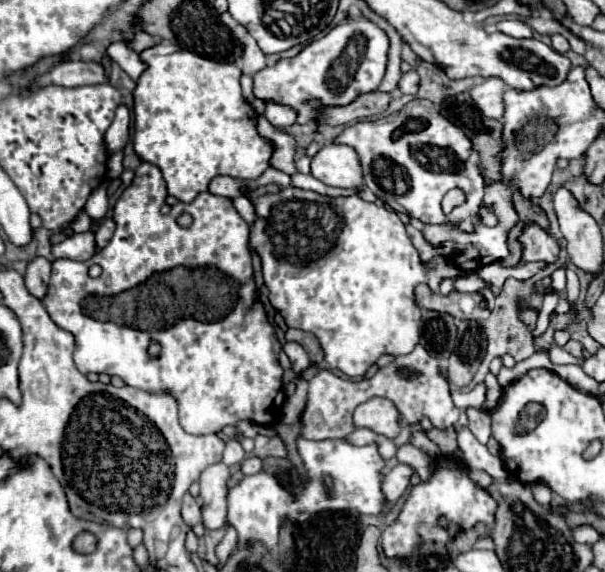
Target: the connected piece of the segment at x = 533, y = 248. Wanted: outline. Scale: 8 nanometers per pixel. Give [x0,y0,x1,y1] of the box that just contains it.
[516,223,560,267]

